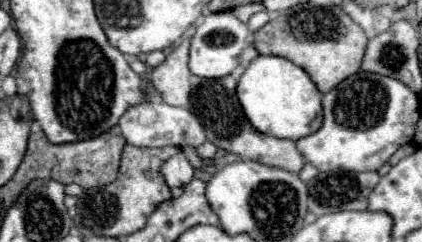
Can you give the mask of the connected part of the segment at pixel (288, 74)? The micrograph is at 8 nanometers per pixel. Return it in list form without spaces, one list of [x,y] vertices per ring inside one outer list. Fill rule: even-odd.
[[[255,57],[237,81],[237,97],[243,113],[247,113],[247,119],[259,133],[297,141],[315,133],[317,125],[321,125],[321,91],[301,67],[285,57]]]

